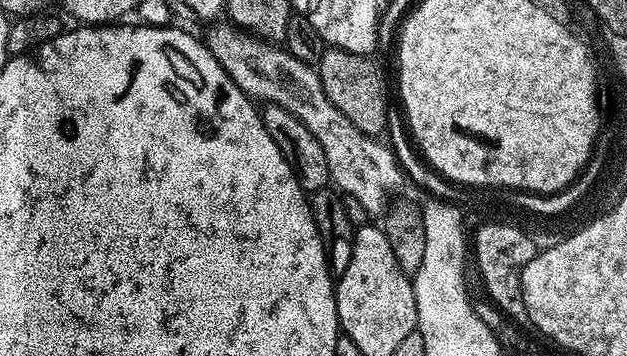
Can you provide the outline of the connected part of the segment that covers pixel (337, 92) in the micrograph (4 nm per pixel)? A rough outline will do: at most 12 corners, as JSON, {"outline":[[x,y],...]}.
{"outline":[[323,50],[332,105],[371,137],[386,127],[386,83],[373,58]]}

